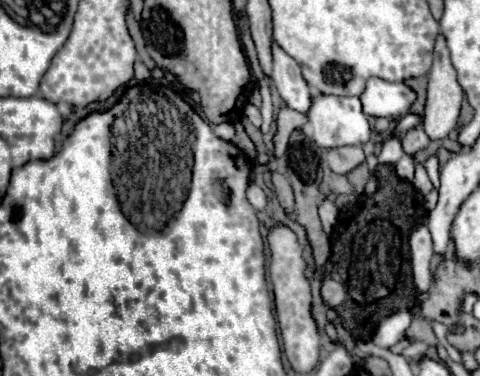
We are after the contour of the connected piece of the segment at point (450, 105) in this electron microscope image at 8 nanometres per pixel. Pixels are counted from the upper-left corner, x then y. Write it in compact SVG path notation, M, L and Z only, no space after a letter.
M440 34L440 36L436 38L436 46L434 46L434 62L432 62L430 80L428 80L426 112L424 112L424 118L422 118L424 130L426 130L426 134L430 136L430 140L446 138L448 132L456 126L462 98L464 98L464 92L462 92L462 88L460 88L460 84L458 84L456 70L454 70L454 66L452 66L452 62L450 62L450 54L448 54L448 48L446 48L446 40L444 40L444 36Z

